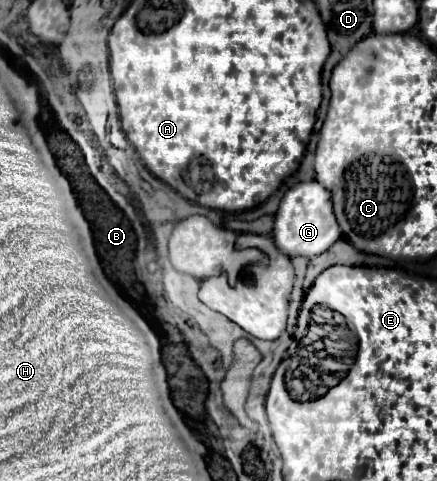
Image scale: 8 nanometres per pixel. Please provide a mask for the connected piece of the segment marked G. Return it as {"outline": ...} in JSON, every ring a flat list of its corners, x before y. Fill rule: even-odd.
{"outline":[[318,181,296,183,280,201,274,221,274,243,288,257,316,257,330,249,340,239,340,227,336,223,330,191,324,189]]}

